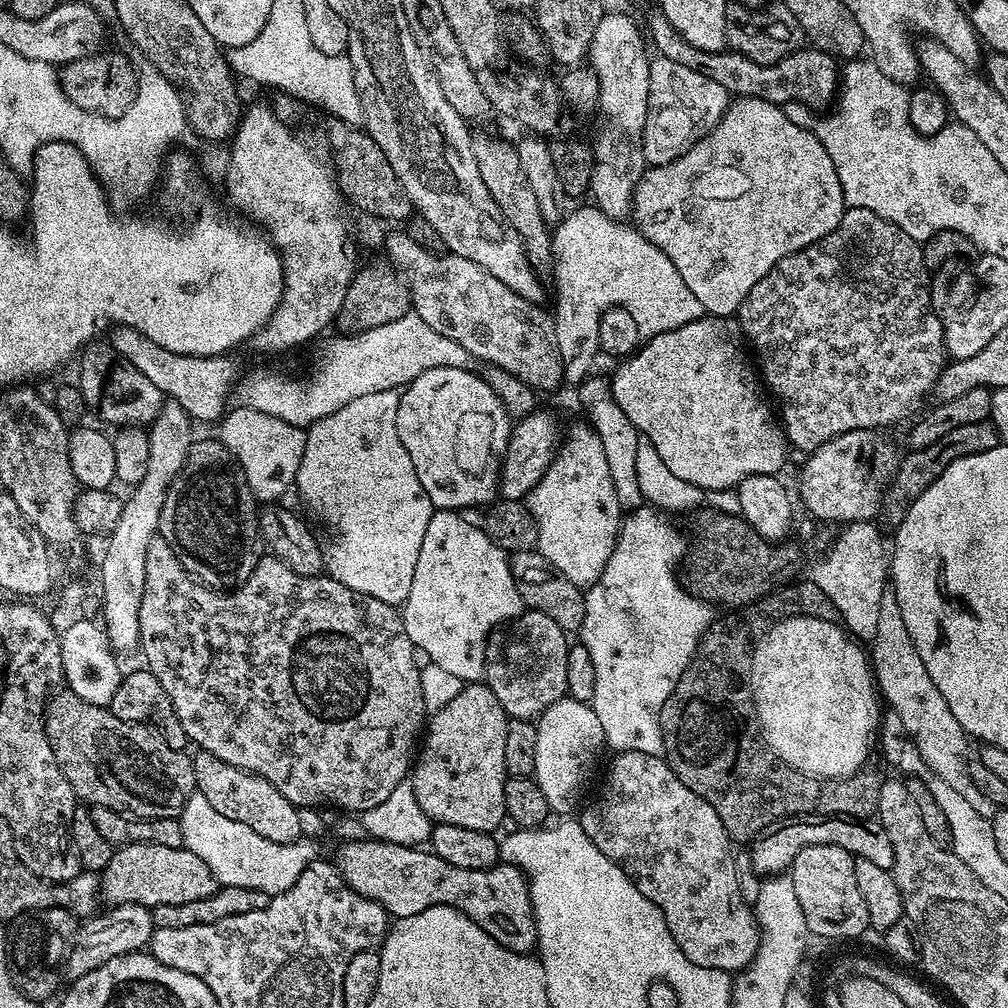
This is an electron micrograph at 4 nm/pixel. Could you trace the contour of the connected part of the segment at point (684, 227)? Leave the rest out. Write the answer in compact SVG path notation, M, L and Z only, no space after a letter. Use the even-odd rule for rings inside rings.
M741 96L729 103L724 117L717 122L714 130L710 130L706 134L706 138L702 138L697 144L690 146L690 150L686 150L686 154L674 158L674 162L670 162L666 166L647 169L636 186L634 207L630 216L634 221L634 227L651 244L658 246L658 250L662 250L662 254L666 254L666 258L670 258L670 262L674 262L678 274L682 274L682 282L686 282L686 286L690 286L690 291L694 293L694 298L698 298L698 302L702 302L705 313L710 316L732 318L739 313L746 294L750 294L750 290L754 290L754 286L758 286L758 282L762 282L762 278L766 278L766 274L770 274L770 270L774 270L774 266L778 266L778 262L782 262L782 258L826 238L826 234L830 234L830 230L834 230L834 226L838 226L838 222L842 222L845 207L842 182L838 182L834 162L830 162L830 154L826 154L826 146L822 146L819 138L808 128L798 126L798 122L791 120L781 105L771 104L762 98Z

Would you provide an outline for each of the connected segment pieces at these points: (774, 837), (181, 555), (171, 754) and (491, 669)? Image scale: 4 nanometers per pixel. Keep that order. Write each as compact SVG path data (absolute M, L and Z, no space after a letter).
M802 815L777 820L765 828L755 840L751 841L752 868L759 874L784 874L789 871L798 858L798 850L815 844L842 846L852 856L866 858L877 866L891 869L894 862L894 846L890 846L890 834L880 824L879 819L859 820L857 816L818 816Z
M219 439L193 443L182 470L172 479L160 511L159 536L174 550L178 562L191 576L217 590L235 590L250 578L256 564L262 559L262 537L257 516L258 501L244 477L243 470Z
M56 690L44 709L44 729L66 782L85 805L106 806L138 820L157 820L175 817L193 795L192 756L172 748L147 724L122 722L108 708L94 706L73 692Z
M532 609L523 611L510 627L502 634L493 633L487 641L484 682L511 719L534 720L568 693L566 662L569 661L570 638L554 618Z

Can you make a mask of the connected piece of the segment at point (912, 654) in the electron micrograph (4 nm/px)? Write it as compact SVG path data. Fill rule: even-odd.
M890 590L885 591L882 606L878 610L878 630L876 637L870 641L870 665L874 673L875 687L882 697L883 703L896 711L904 732L909 736L911 747L918 750L919 763L925 764L931 775L947 782L978 814L993 817L998 805L976 785L974 777L968 773L969 737L958 726L958 718L950 714L950 706L946 706L946 698L938 694L938 686L926 674L926 666L922 666L922 658L918 658L918 650L914 650L914 642L910 642L910 634L906 634L906 622L902 622L902 610L898 610L896 596Z

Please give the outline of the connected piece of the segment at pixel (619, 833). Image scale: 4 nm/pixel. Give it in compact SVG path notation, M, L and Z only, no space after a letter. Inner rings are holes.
M616 752L613 757L604 796L598 797L584 813L579 813L578 823L582 830L586 830L590 842L616 863L650 902L658 905L674 942L678 942L682 954L686 954L690 962L729 974L739 973L758 950L760 925L749 901L748 904L744 901L740 872L732 857L734 841L722 826L722 818L718 818L714 806L710 806L706 798L694 794L686 782L676 777L663 755Z

